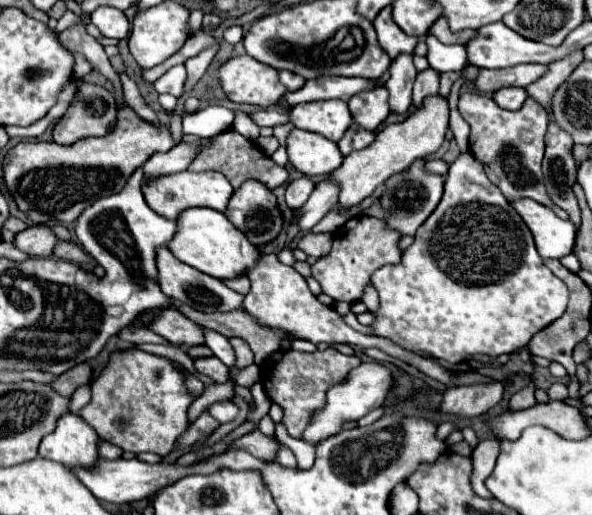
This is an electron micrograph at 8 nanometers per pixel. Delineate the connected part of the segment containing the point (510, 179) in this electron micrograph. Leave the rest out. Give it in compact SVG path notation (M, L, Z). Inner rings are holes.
M468 89L460 95L458 111L472 129L470 153L484 165L486 175L490 177L490 181L494 181L494 185L500 187L506 199L528 197L550 207L558 217L568 219L568 213L558 205L554 205L554 201L546 193L542 157L544 157L544 133L546 133L548 117L538 103L534 103L528 97L518 111L504 111L492 101L490 95Z

